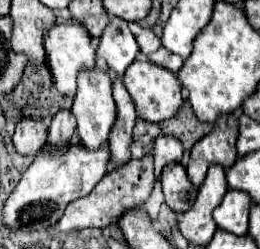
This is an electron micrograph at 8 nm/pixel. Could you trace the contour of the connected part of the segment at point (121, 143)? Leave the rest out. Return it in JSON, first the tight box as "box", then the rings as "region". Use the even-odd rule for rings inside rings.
{"box":[110,77,136,167],"region":[[[122,77],[114,79],[114,101],[118,107],[118,117],[110,135],[110,159],[112,159],[112,167],[122,167],[132,159],[130,155],[132,129],[136,123],[134,103],[122,83]]]}

